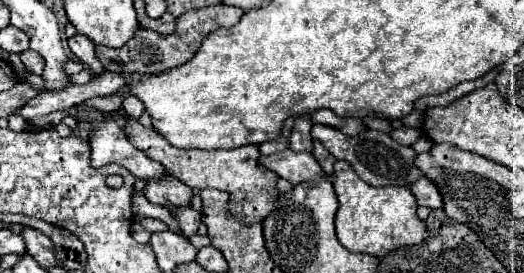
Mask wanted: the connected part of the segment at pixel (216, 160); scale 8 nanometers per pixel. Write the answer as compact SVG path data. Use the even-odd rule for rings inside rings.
M126 116L124 132L128 140L146 152L152 160L158 160L168 174L176 176L190 188L218 188L226 190L230 194L230 210L238 216L242 216L246 222L262 222L264 216L270 212L270 206L278 194L276 190L276 174L266 170L258 164L258 146L246 144L232 150L180 150L174 148L162 134L158 134L154 128L146 128L140 124L140 120Z

